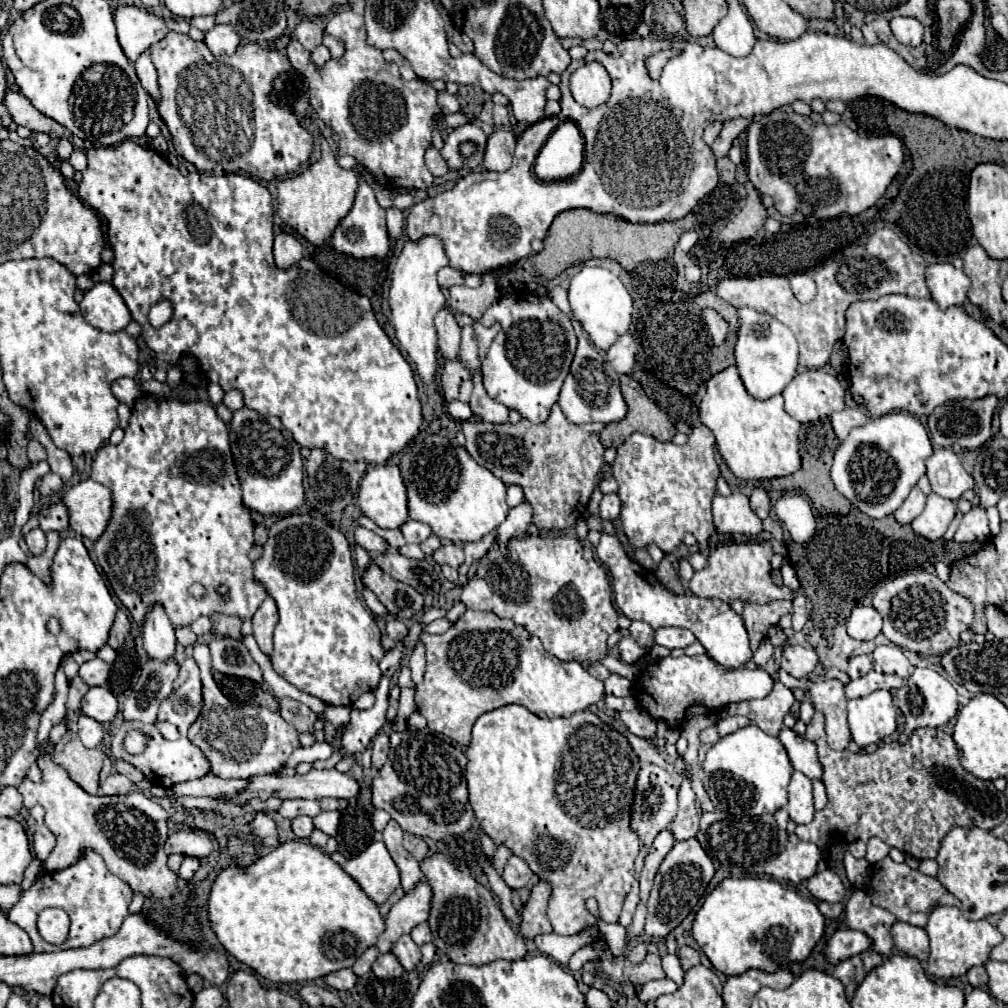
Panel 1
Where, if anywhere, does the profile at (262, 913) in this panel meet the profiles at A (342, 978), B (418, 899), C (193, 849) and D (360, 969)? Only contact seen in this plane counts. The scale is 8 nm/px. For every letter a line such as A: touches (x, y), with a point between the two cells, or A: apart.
A: touches (335, 971)
B: touches (382, 931)
C: apart
D: touches (361, 954)

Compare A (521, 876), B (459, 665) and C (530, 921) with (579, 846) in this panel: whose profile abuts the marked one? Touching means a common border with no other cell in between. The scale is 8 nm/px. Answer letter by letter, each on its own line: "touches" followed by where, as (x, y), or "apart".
A: touches (525, 863)
B: touches (527, 709)
C: touches (547, 902)

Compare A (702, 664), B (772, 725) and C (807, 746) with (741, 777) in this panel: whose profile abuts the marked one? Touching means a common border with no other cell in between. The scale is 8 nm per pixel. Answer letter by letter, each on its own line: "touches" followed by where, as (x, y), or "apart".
A: apart
B: touches (763, 730)
C: touches (786, 752)

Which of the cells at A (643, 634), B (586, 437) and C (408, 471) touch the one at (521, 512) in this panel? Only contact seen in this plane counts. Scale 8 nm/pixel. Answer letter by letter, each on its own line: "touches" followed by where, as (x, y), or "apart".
A: apart
B: touches (531, 507)
C: touches (504, 519)

